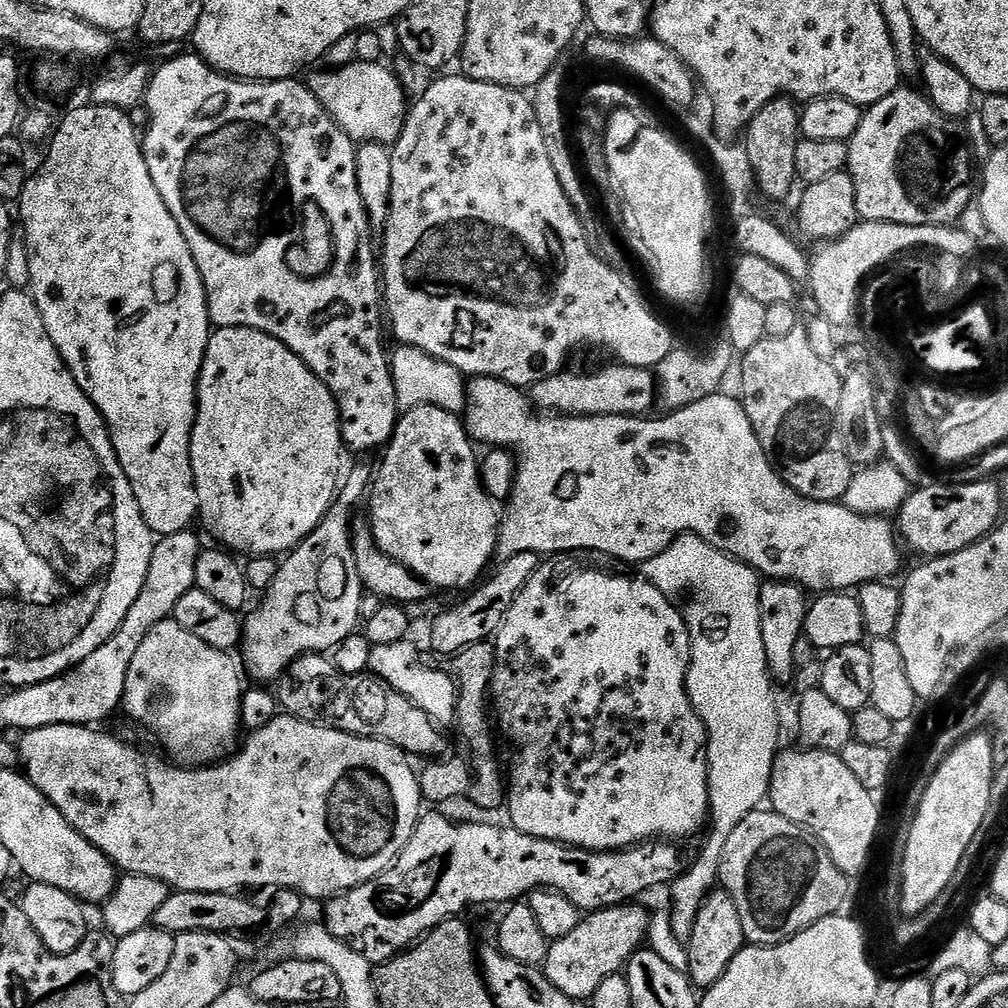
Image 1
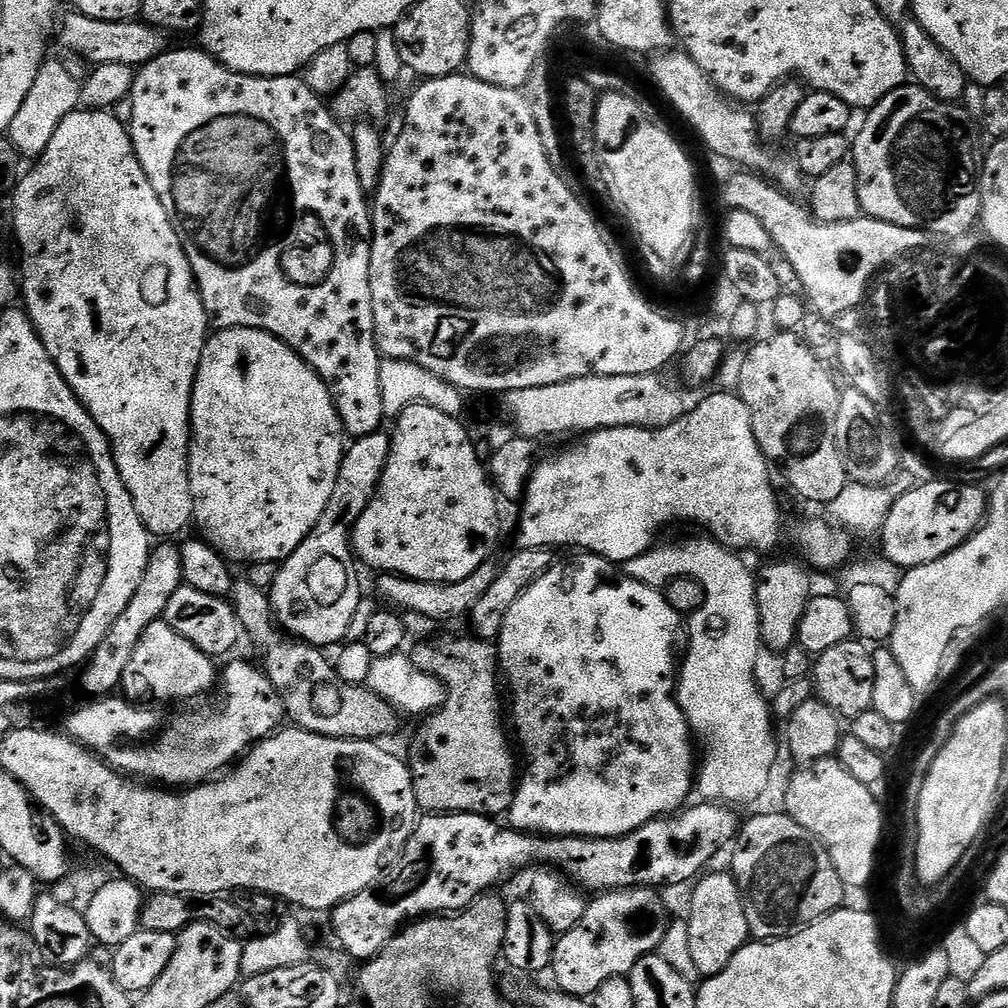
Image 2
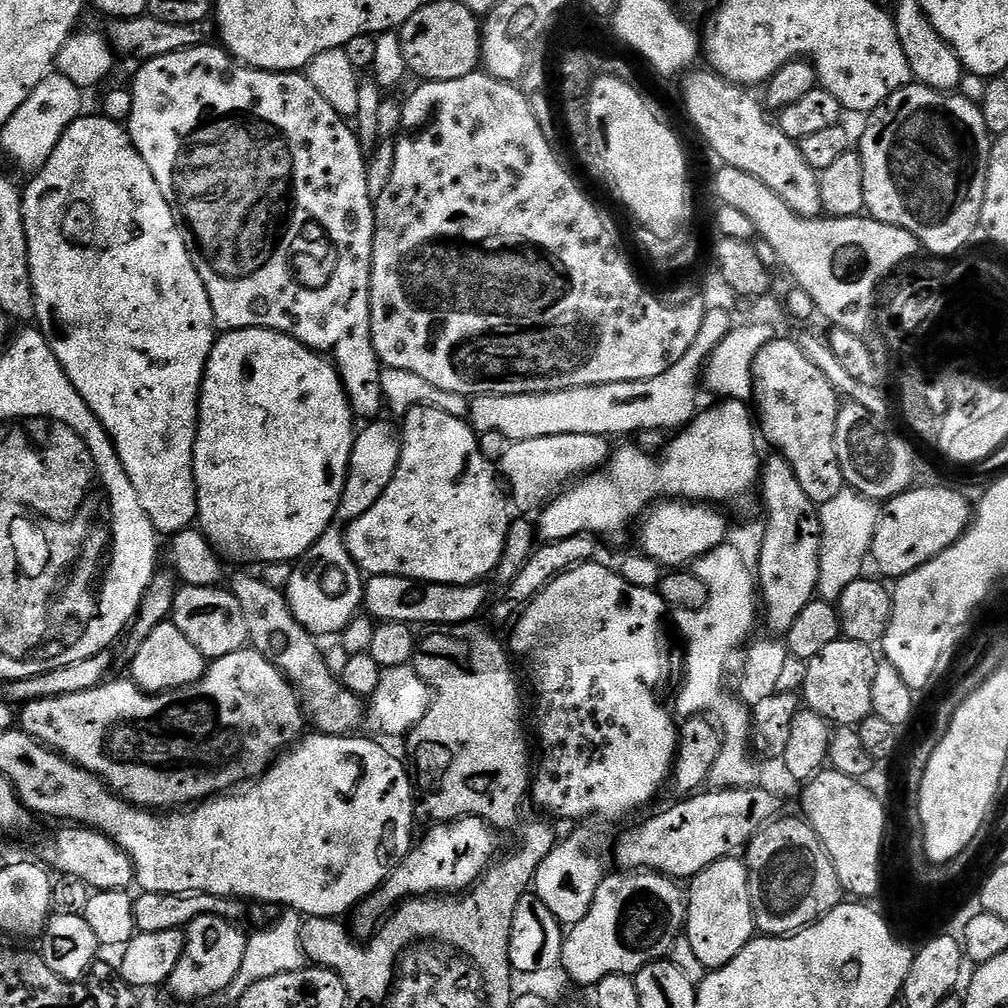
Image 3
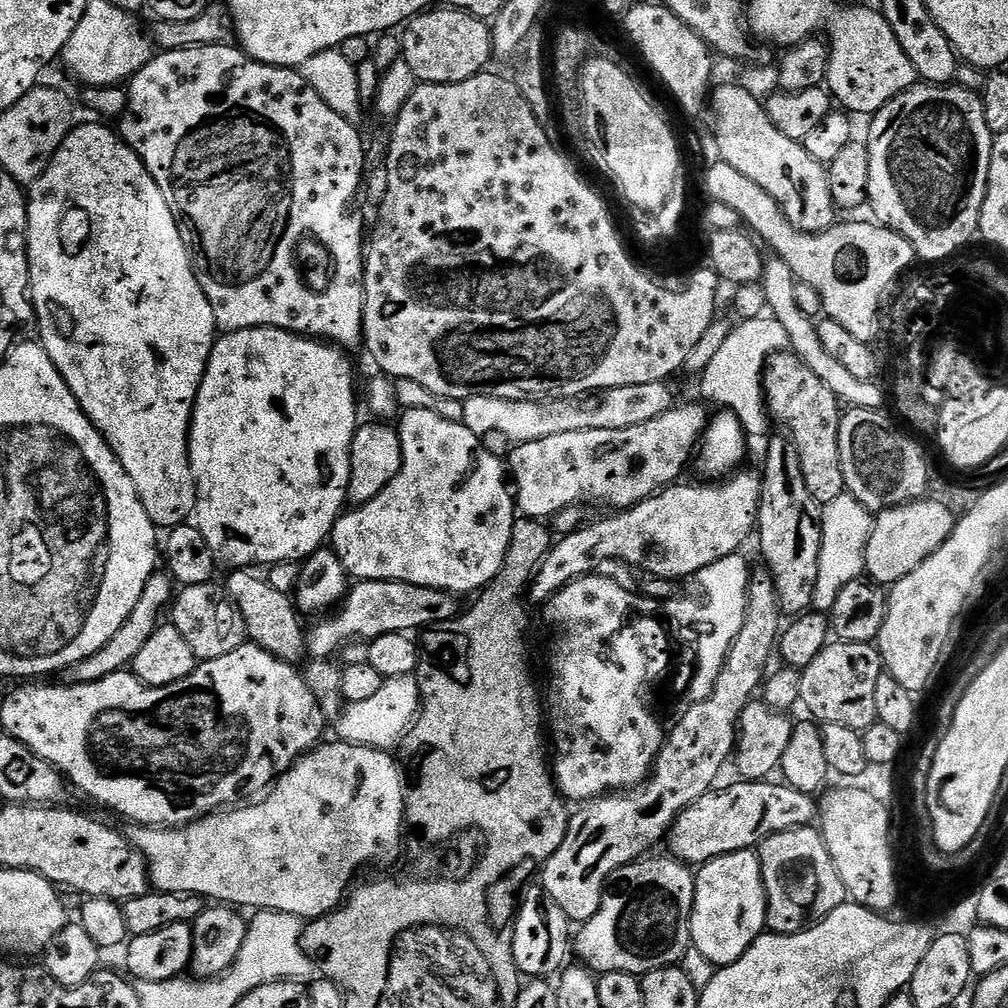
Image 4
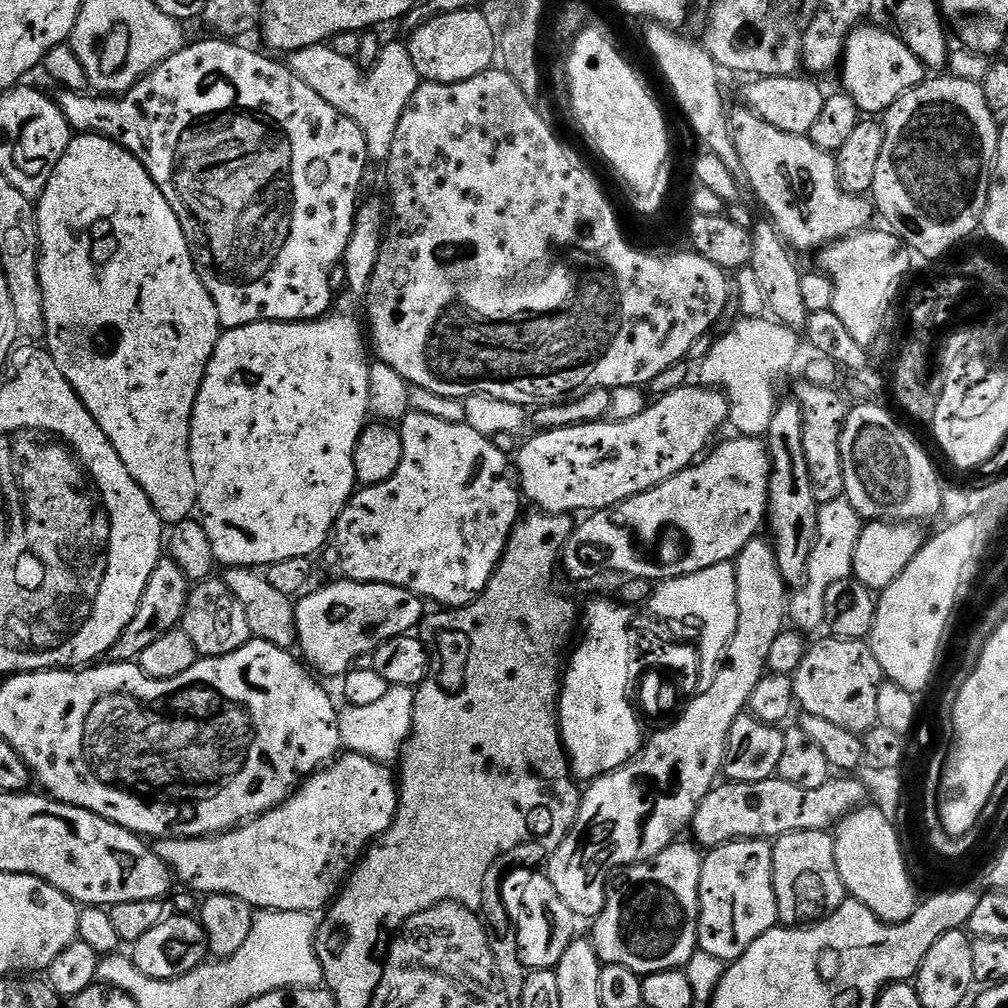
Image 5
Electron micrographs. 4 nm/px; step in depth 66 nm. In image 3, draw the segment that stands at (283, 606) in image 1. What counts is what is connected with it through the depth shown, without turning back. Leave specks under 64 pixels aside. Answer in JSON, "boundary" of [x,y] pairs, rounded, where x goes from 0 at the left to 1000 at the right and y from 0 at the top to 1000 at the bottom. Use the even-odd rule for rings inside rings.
{"boundary":[[[370,416],[360,422],[361,426],[358,429],[356,426],[352,430],[343,478],[339,486],[339,494],[335,497],[332,513],[336,519],[339,518],[338,521],[344,522],[359,510],[363,510],[363,506],[367,506],[367,502],[371,502],[371,498],[379,494],[379,486],[387,482],[387,474],[391,474],[391,466],[395,466],[399,429],[394,422],[392,425],[387,418],[381,416]],[[330,522],[308,542],[305,553],[296,556],[282,584],[293,615],[307,628],[320,633],[339,626],[360,600],[361,573],[341,540],[341,528]]]}

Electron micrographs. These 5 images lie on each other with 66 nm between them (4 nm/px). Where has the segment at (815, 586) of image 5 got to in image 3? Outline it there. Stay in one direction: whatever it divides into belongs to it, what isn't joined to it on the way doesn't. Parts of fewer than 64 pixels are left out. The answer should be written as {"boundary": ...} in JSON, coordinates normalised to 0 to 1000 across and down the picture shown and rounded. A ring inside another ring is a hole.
{"boundary":[[[838,482],[830,493],[813,503],[813,558],[813,592],[822,598],[830,598],[841,580],[852,574],[862,553],[867,526],[873,513],[872,501]]]}

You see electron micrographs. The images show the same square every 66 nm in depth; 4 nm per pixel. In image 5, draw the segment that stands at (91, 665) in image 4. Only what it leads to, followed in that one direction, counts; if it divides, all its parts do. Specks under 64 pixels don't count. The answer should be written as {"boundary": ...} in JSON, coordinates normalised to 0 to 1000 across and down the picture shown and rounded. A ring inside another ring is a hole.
{"boundary":[[[160,554],[153,562],[153,569],[149,569],[149,577],[145,577],[145,585],[141,585],[141,597],[137,597],[133,613],[129,613],[125,625],[119,630],[117,637],[113,637],[110,654],[115,657],[138,656],[145,641],[157,637],[161,629],[176,626],[183,613],[188,586],[188,577],[183,572],[181,565],[177,565],[172,556]]]}

